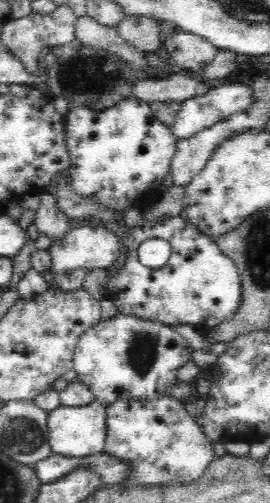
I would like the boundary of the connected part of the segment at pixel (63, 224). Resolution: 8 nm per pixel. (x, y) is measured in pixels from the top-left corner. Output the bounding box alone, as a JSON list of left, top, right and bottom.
[33,184,70,240]

